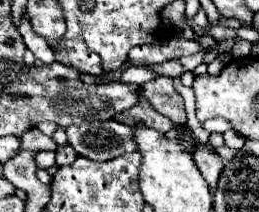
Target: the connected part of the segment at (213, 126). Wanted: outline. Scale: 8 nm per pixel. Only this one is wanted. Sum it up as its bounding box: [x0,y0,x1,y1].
[201,117,231,133]

